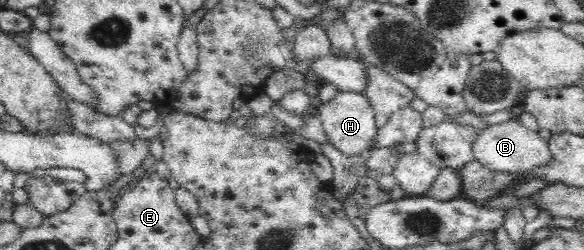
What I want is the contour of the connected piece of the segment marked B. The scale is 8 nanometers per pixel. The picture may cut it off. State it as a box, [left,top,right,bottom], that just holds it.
[472,120,552,173]

